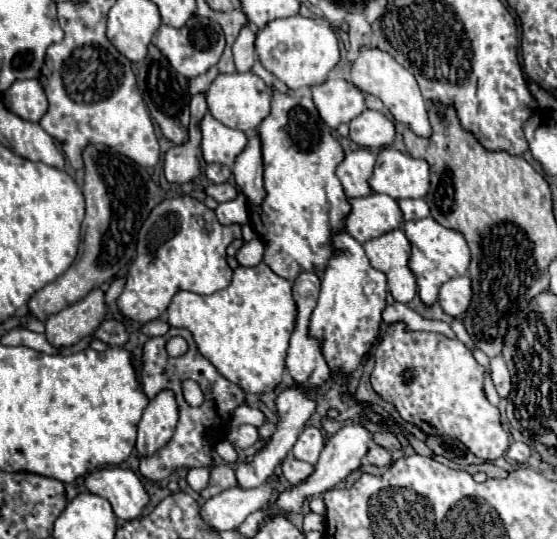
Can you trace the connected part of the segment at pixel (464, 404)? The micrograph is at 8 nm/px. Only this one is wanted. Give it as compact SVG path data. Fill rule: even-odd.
M393 322L385 326L385 332L379 340L379 346L375 346L375 368L371 372L371 386L373 390L389 404L397 408L401 418L405 422L415 424L421 428L427 436L439 436L439 438L455 438L463 442L475 456L483 458L485 462L501 458L509 448L509 434L501 428L499 422L499 410L489 404L485 398L483 386L485 386L485 374L487 370L477 364L471 350L453 338L447 338L437 332L409 332L403 322ZM405 370L411 370L413 376L407 378Z

